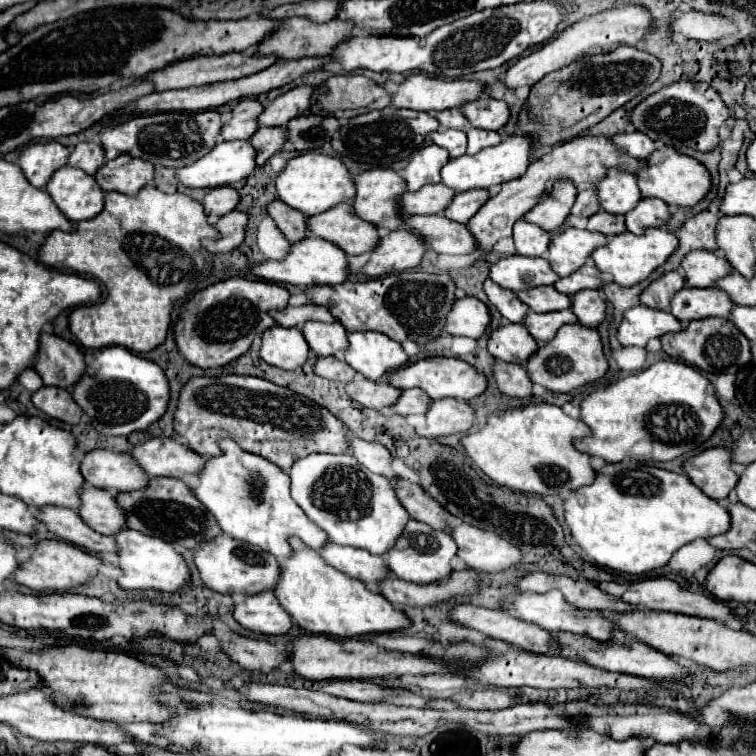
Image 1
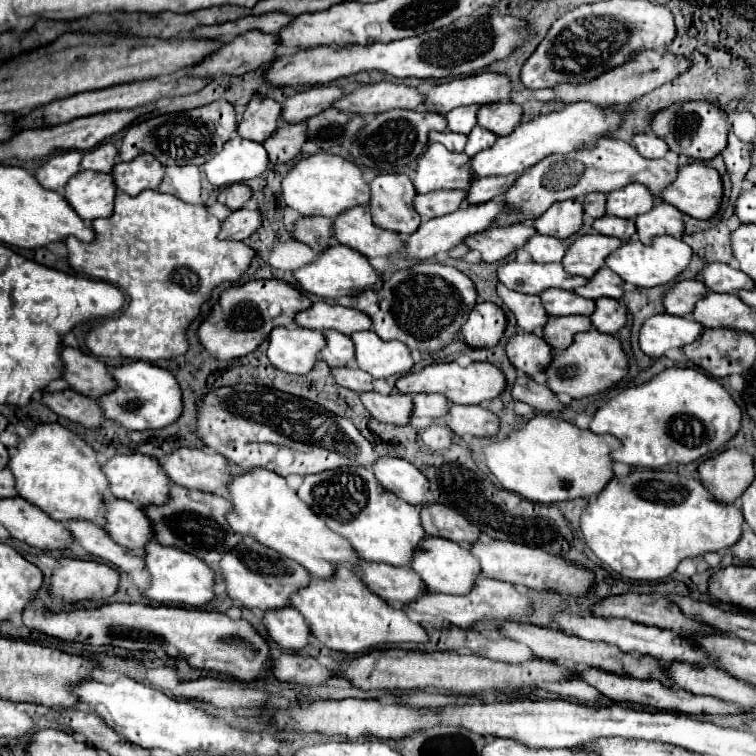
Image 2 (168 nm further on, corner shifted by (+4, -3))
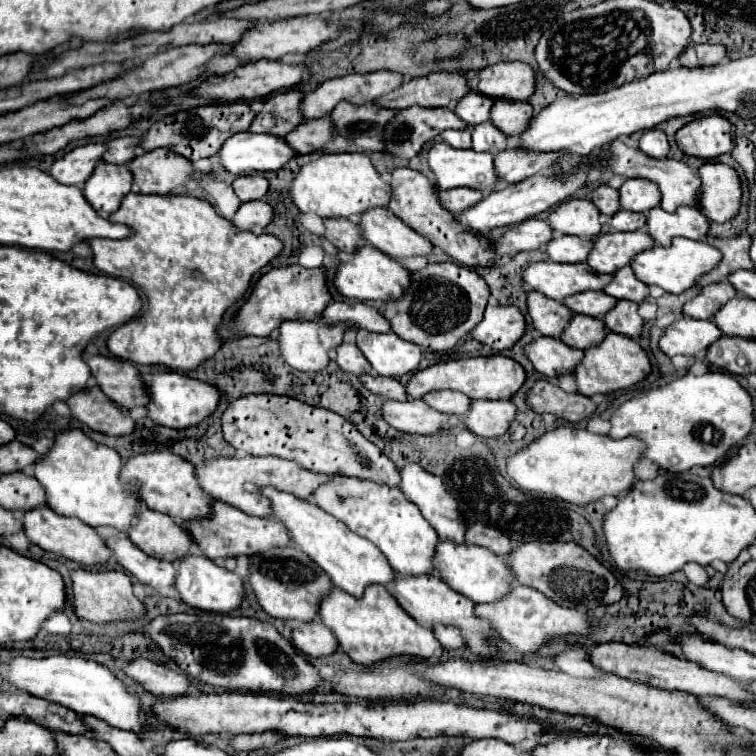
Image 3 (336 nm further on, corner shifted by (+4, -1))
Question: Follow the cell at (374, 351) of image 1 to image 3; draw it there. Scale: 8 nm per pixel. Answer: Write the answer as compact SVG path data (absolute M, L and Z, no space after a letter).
M357 331L357 347L371 363L373 371L387 377L399 377L417 371L421 361L421 349L415 343L405 343L393 331Z

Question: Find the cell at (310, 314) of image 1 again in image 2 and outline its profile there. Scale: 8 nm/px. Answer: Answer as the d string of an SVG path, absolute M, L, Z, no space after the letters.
M325 301L313 303L307 311L297 313L295 317L297 325L317 331L341 331L343 335L351 335L355 331L367 331L371 329L373 321L359 309L349 309L343 305L331 305Z

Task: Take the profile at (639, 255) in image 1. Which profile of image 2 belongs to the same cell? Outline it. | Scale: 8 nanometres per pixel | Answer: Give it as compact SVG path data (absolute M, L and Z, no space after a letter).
M657 237L653 239L653 245L643 245L641 241L627 241L623 243L617 251L613 251L607 257L607 267L613 269L625 283L639 285L639 287L657 287L657 285L667 285L677 279L679 273L683 273L693 257L693 249L677 237Z

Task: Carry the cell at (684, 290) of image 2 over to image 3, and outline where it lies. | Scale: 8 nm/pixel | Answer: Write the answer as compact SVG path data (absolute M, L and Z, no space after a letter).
M729 283L705 285L699 295L683 305L683 313L693 319L711 319L711 315L715 315L715 311L727 303L729 297L735 297L735 289Z

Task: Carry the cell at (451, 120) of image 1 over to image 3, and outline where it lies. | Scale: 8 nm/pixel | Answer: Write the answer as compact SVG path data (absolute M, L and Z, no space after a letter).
M465 95L457 105L455 113L459 119L467 123L467 127L475 127L489 119L489 111L493 107L493 99L485 99L485 95Z

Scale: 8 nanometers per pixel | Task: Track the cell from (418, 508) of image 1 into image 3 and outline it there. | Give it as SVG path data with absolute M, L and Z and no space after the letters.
M467 523L465 541L485 547L497 555L507 555L511 551L511 541L501 531L487 527L483 523Z

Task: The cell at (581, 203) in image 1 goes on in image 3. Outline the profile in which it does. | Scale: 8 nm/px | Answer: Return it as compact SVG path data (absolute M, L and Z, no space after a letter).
M601 185L593 191L591 203L603 213L603 215L613 215L619 211L617 207L617 189L611 189L609 185Z

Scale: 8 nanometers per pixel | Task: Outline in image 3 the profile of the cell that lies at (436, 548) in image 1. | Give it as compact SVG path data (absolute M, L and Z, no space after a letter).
M455 541L437 543L433 555L433 569L453 591L469 597L473 603L491 603L493 599L501 599L501 595L509 591L509 583L513 579L511 571L505 567L503 557L497 557L489 549Z

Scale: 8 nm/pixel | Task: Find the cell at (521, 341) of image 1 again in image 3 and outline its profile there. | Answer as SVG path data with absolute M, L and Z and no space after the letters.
M537 337L523 347L525 357L531 361L535 371L557 377L557 375L571 375L573 367L581 361L583 351L569 349L557 337Z

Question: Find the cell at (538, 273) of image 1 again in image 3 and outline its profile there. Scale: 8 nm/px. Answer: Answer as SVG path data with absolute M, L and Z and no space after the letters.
M531 263L523 271L523 283L545 297L563 301L569 295L593 289L601 291L609 283L611 275L589 271L587 263Z

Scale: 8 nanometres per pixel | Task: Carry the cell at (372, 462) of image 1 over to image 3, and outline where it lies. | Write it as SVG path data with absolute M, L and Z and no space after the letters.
M407 463L405 467L399 469L401 475L401 483L399 489L403 491L403 495L413 501L423 517L433 525L433 529L439 533L439 539L453 539L455 543L463 543L463 533L465 533L465 521L459 513L459 505L455 503L455 499L445 491L443 481L439 477L435 477L433 473L427 473L425 469L421 469L421 465L417 463Z

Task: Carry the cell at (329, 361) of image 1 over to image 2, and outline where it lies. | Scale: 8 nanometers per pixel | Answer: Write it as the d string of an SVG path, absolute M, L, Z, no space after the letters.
M337 367L333 369L335 381L347 389L353 389L357 393L365 393L365 391L373 391L373 379L369 377L369 373L357 369L357 367Z

